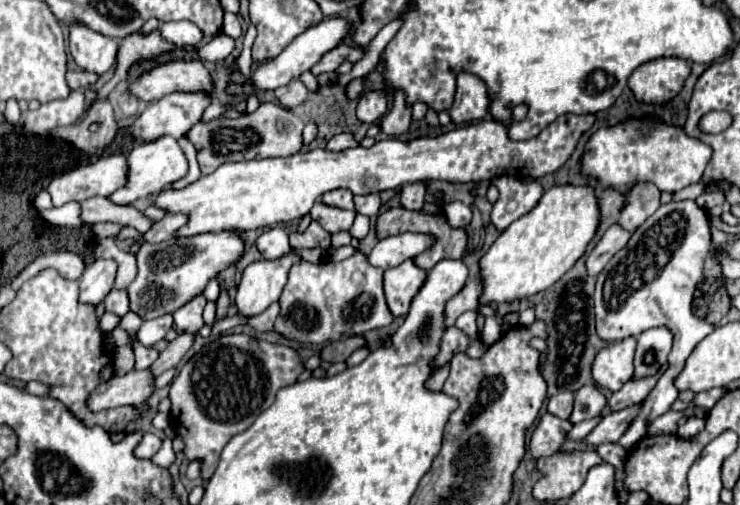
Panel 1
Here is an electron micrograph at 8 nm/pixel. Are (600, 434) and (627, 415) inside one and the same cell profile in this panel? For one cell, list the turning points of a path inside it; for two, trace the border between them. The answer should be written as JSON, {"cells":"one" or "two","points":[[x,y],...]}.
{"cells":"one","points":[[600,430]]}

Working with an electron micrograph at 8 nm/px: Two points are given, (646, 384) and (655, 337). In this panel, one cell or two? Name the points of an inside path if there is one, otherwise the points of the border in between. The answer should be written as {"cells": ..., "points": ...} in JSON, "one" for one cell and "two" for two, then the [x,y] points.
{"cells":"two","points":[[632,379],[642,379],[649,375],[656,375],[657,371],[660,371],[660,368],[666,365]]}

